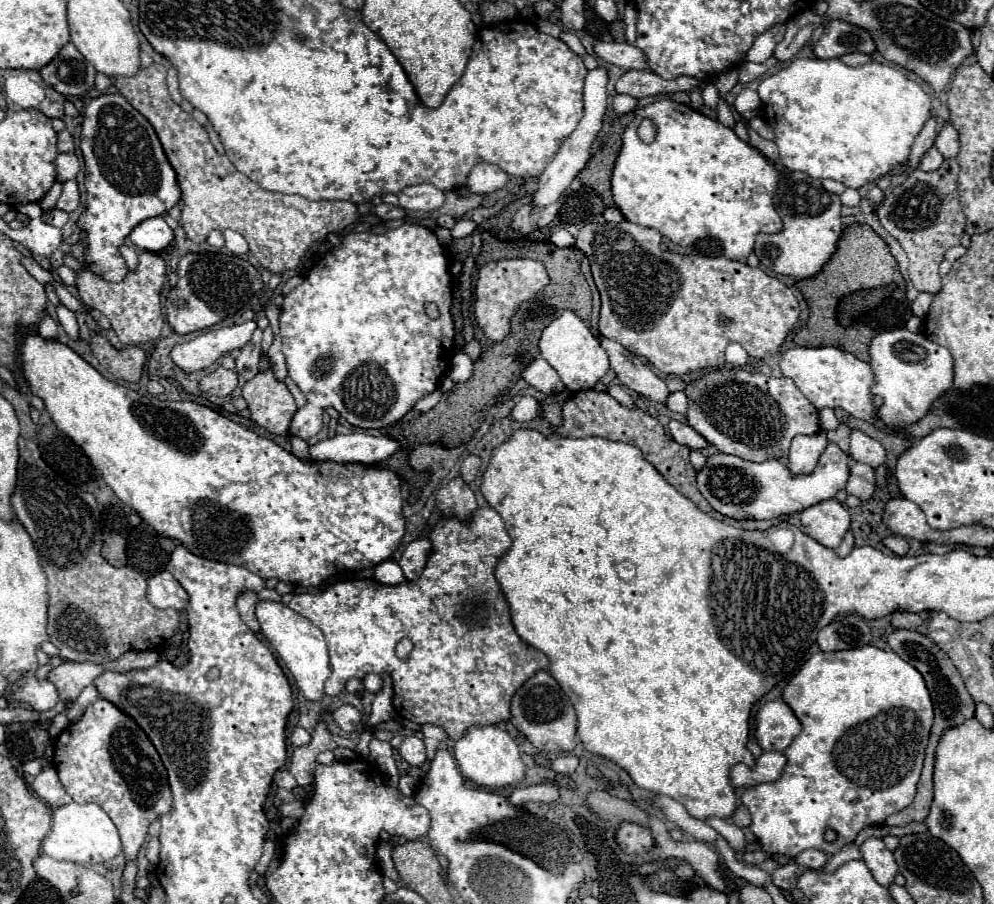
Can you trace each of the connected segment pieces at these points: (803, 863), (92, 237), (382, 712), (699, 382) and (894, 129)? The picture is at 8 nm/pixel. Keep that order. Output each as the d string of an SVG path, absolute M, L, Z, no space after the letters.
M807 849L795 857L795 863L799 867L807 867L807 869L821 869L827 863L827 855L817 849Z
M101 95L87 103L83 109L83 133L81 133L81 153L85 159L85 189L87 189L87 207L81 213L77 225L85 231L85 265L91 273L107 279L111 283L123 281L129 273L125 259L119 251L127 235L145 219L167 213L181 199L181 187L177 183L175 169L171 167L159 137L151 123L131 107L131 103L121 95Z
M383 673L383 687L381 691L375 695L375 701L373 701L373 711L369 715L369 725L377 725L377 723L383 723L387 719L395 719L395 709L393 709L393 681L391 681L391 675L389 673Z
M715 369L705 377L689 381L685 387L685 395L689 399L687 425L699 431L707 439L707 443L715 445L721 453L737 455L753 463L787 457L789 445L795 435L801 435L801 433L813 435L819 431L817 409L805 399L805 395L787 377L767 377L763 373L749 373L745 369L737 369L737 371Z
M793 59L777 73L767 75L757 93L763 101L763 119L775 131L779 161L791 171L803 171L815 179L829 177L851 189L869 187L895 165L905 163L915 137L931 117L929 95L895 67L877 61L861 67L849 67L841 59Z

